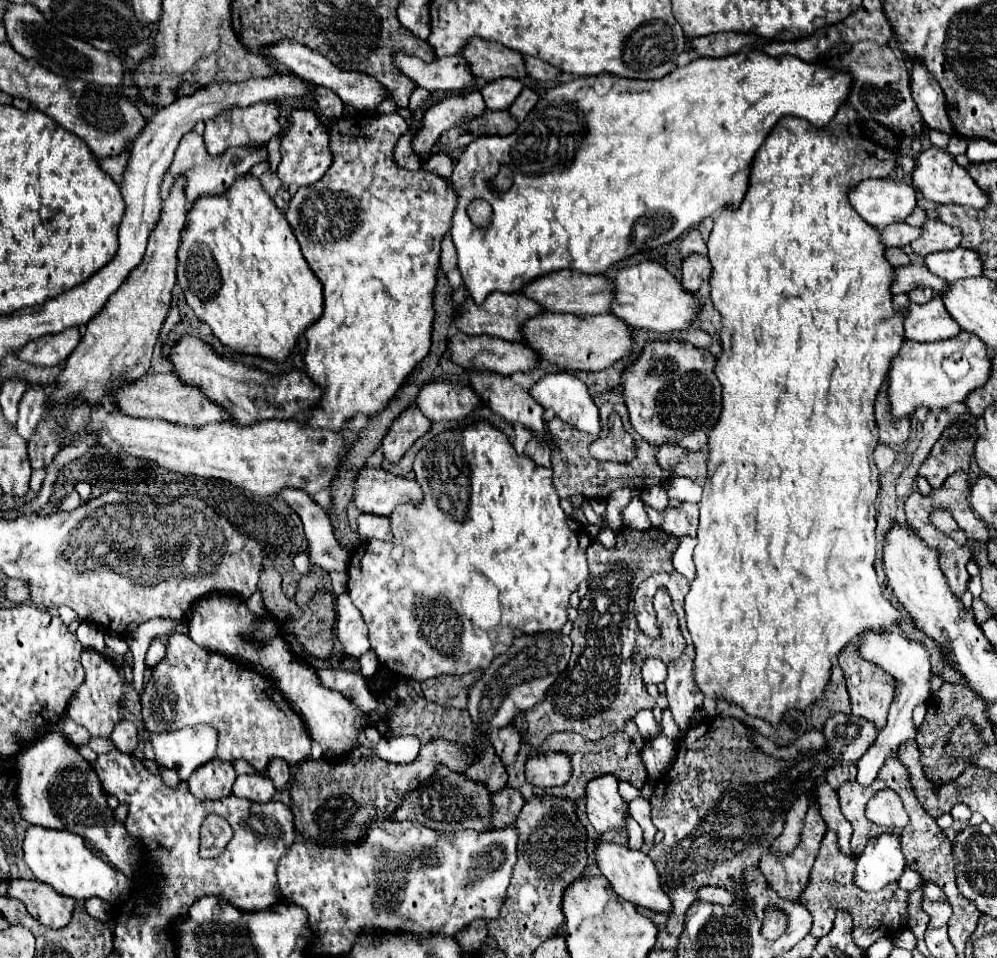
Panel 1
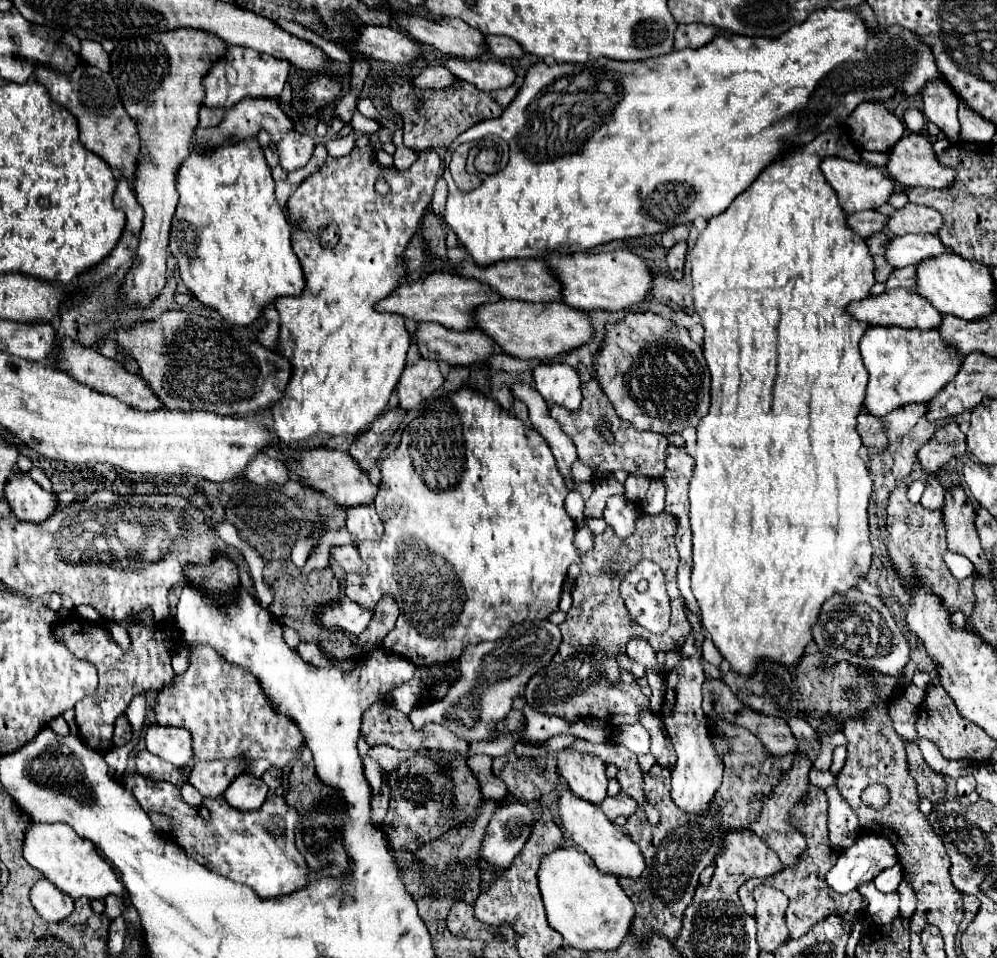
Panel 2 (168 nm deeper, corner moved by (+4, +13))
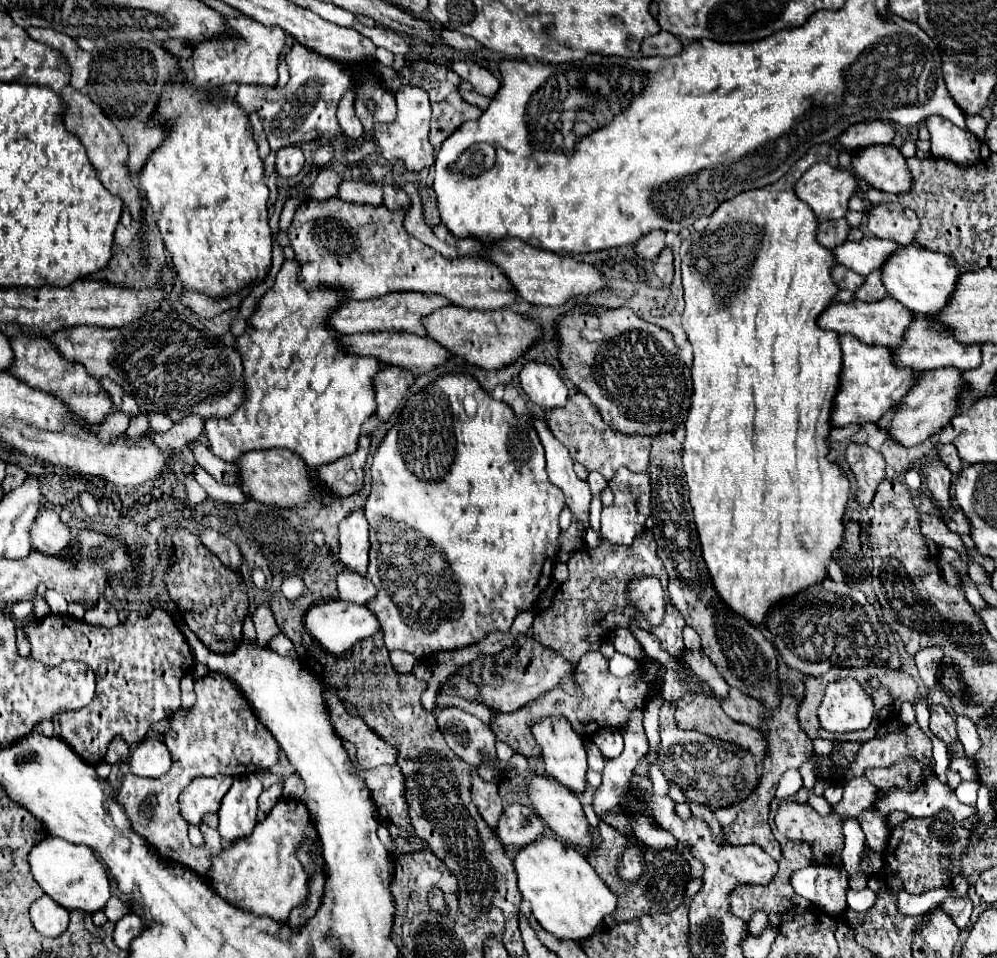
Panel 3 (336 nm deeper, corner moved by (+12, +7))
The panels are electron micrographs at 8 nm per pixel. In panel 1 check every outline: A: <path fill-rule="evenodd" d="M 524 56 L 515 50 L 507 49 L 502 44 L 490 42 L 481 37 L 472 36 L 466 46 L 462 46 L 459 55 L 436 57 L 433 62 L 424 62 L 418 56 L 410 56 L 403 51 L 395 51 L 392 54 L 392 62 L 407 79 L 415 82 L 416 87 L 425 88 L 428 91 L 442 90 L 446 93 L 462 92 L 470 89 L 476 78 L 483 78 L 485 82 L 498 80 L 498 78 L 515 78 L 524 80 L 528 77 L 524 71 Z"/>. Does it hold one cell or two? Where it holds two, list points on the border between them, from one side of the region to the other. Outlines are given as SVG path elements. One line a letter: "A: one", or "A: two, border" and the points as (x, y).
A: two, border (457, 56), (465, 62), (476, 77)

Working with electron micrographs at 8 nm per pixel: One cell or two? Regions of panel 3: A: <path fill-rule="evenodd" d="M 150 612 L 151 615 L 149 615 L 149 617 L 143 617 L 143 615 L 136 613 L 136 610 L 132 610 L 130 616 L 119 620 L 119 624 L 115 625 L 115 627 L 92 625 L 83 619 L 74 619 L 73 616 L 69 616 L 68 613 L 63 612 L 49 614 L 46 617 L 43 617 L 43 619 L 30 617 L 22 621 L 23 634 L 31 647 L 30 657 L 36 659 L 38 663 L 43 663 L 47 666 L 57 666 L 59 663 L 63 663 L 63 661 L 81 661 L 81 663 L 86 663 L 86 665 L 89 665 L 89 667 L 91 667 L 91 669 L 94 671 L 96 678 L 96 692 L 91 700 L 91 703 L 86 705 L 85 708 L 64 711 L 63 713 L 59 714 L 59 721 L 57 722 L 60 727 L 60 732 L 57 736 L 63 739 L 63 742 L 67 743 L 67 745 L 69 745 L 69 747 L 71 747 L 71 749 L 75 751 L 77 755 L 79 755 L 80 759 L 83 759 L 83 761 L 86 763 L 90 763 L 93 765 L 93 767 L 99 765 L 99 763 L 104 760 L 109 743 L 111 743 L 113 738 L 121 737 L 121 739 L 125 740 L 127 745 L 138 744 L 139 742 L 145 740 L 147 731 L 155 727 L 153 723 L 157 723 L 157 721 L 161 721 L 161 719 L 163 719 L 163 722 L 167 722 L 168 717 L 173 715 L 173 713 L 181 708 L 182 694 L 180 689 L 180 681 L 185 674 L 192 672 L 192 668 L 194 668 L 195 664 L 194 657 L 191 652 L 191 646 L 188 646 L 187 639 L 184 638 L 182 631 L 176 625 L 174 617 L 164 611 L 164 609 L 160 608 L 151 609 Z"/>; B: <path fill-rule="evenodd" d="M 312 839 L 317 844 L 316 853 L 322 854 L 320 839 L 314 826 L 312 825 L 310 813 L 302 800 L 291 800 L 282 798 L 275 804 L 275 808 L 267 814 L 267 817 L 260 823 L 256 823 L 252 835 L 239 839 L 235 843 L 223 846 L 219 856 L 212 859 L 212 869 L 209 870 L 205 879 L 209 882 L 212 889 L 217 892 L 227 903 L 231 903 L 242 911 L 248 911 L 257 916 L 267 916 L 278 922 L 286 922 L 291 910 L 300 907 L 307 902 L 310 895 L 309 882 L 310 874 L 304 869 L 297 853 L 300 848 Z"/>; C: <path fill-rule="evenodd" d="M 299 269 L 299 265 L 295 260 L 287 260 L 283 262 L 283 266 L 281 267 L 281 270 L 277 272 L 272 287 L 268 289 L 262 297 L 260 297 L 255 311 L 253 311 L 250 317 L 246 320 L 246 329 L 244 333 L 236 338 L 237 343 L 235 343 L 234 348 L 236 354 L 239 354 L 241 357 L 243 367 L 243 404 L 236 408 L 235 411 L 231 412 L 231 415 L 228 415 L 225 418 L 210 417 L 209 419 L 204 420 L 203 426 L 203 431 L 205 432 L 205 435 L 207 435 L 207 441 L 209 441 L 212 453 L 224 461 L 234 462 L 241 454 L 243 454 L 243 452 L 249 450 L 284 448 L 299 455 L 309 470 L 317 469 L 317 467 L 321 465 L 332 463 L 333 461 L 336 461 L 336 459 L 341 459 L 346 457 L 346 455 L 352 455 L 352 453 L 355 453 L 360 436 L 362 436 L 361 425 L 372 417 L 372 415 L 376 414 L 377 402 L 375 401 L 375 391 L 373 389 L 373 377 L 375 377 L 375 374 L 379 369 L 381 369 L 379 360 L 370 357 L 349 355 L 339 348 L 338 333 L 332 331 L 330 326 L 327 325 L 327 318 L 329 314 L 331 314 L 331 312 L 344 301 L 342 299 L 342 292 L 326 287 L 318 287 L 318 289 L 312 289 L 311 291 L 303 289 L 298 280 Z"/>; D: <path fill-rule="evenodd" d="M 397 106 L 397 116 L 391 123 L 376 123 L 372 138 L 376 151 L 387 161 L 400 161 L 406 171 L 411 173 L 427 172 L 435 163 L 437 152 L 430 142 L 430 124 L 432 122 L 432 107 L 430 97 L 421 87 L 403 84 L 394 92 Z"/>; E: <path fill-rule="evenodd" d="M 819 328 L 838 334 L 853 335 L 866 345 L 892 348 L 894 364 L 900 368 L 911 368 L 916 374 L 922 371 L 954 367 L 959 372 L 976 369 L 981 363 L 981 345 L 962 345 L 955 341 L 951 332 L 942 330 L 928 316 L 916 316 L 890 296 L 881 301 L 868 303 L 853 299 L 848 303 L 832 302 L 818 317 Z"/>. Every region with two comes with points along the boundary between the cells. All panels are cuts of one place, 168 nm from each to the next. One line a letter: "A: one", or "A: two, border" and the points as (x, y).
A: one
B: one
C: one
D: one
E: two, border (915, 315), (902, 335), (902, 342), (892, 348)

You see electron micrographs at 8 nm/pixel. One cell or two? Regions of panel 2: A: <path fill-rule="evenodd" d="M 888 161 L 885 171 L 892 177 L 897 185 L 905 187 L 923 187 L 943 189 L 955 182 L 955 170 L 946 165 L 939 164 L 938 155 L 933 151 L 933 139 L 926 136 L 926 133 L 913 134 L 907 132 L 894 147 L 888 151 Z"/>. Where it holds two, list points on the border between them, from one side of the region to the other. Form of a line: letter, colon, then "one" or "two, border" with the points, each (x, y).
A: one

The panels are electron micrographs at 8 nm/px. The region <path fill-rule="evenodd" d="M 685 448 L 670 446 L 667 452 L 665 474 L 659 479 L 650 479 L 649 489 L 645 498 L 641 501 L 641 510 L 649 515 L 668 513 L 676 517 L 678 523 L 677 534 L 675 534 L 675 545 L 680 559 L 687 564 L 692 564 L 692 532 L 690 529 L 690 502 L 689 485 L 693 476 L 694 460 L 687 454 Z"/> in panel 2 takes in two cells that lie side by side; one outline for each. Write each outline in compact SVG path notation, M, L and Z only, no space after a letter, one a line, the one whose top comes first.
M670 446L667 452L665 474L665 513L676 517L678 523L675 545L680 559L692 564L692 532L690 529L689 485L693 476L694 460L685 448Z
M662 478L650 479L649 489L641 501L641 510L649 515L658 515L665 511L666 488Z

